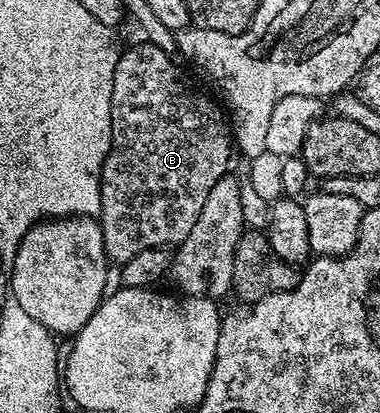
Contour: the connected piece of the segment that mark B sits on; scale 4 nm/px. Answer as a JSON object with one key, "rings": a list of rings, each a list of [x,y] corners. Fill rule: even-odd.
{"rings":[[[147,42],[125,47],[114,70],[112,91],[112,149],[100,175],[100,229],[109,261],[123,266],[142,250],[178,246],[194,230],[214,184],[229,175],[234,156],[234,136],[226,112],[215,99],[203,96],[192,80],[172,61],[169,53]]]}

